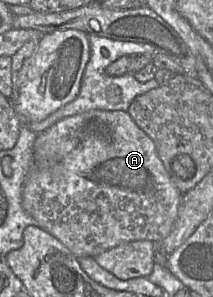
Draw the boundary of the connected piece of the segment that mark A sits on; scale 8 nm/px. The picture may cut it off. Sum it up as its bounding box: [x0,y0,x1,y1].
[23,109,182,258]

